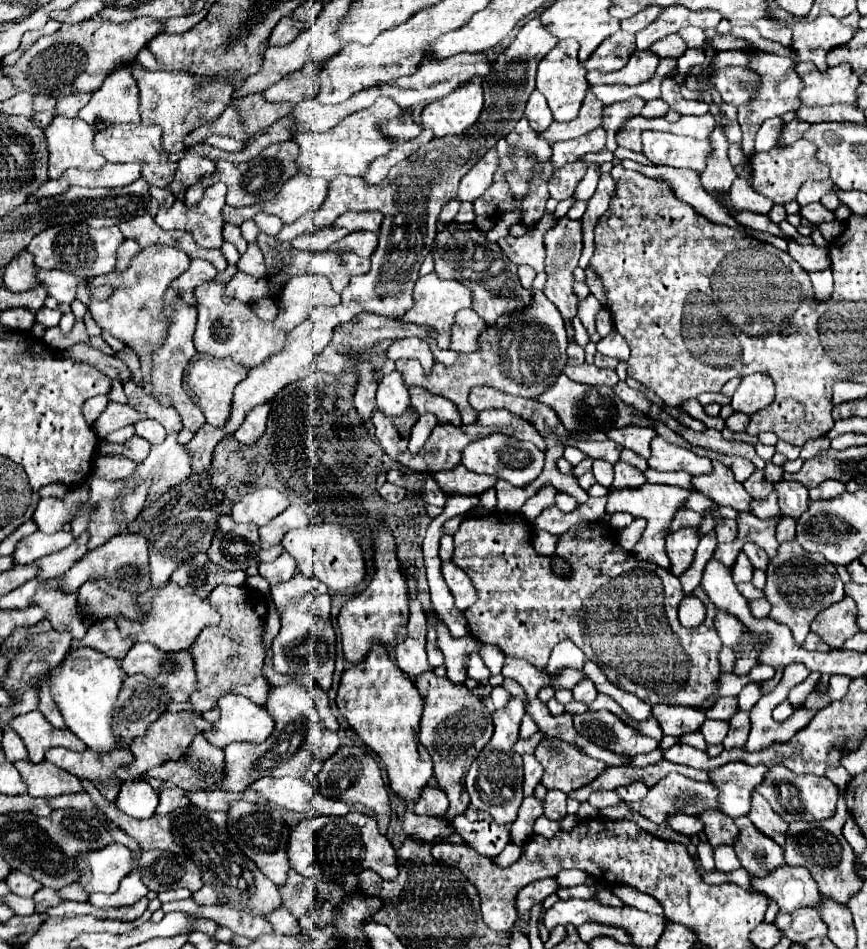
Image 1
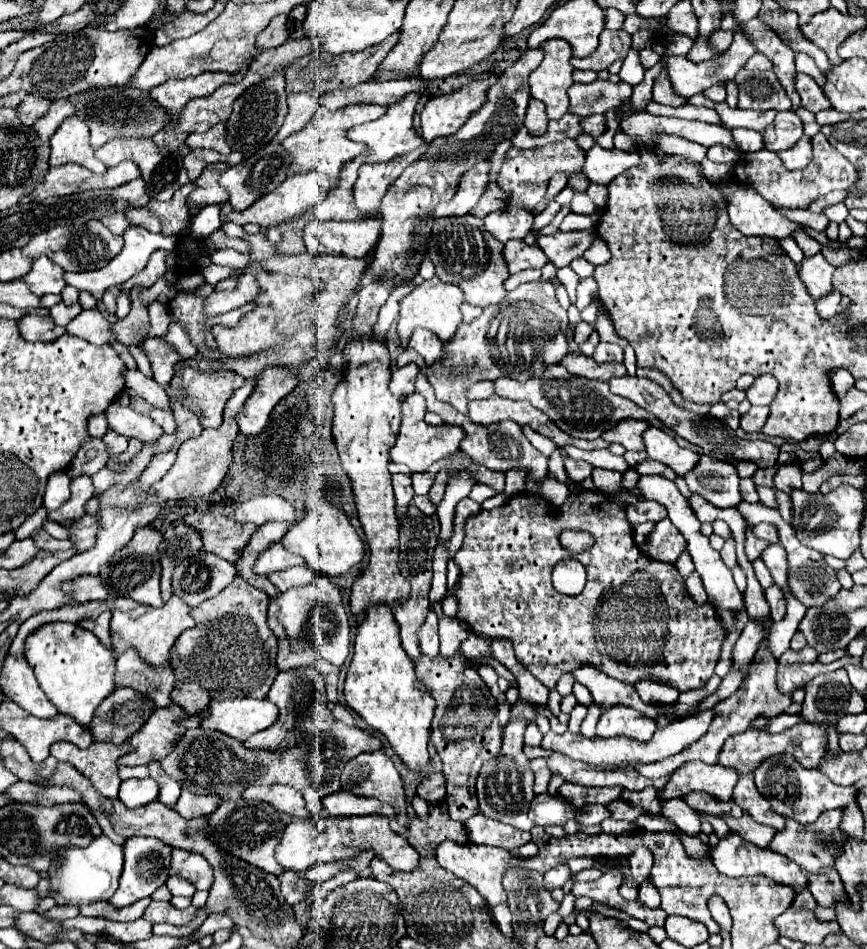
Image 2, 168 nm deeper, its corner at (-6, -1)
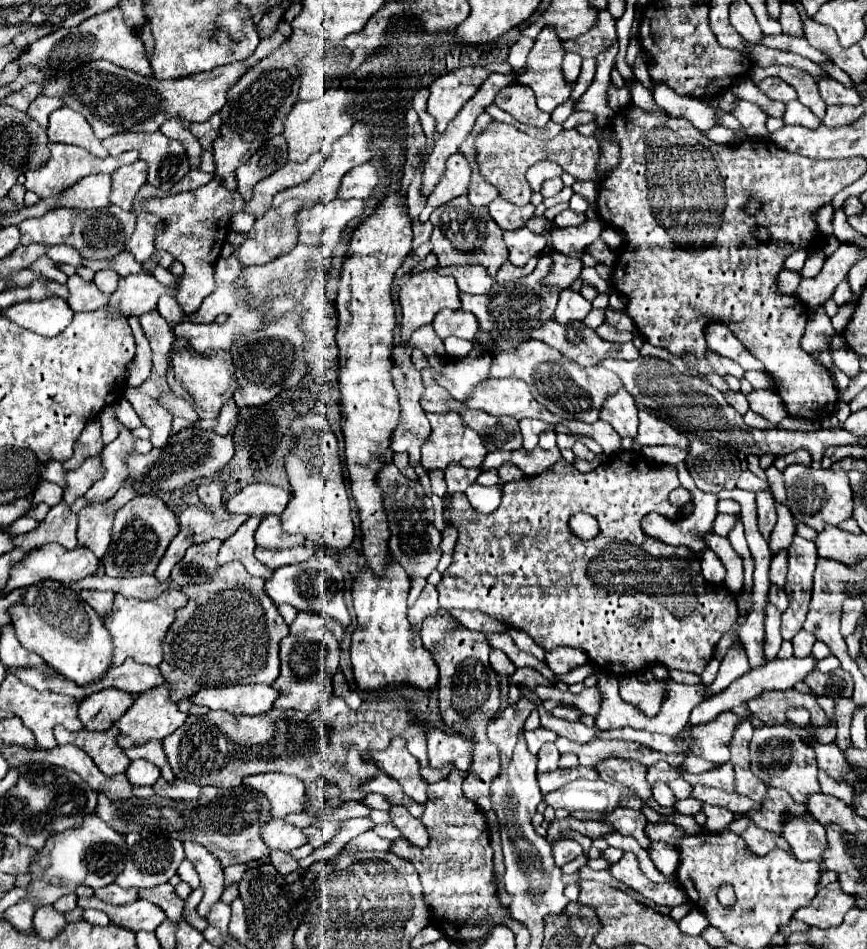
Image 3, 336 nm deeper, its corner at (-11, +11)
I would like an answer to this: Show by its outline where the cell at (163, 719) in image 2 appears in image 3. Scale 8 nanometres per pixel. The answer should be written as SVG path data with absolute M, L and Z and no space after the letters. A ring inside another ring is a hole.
M160 685L154 689L148 689L144 693L140 693L132 707L128 709L128 713L124 713L120 719L116 719L116 727L120 729L120 737L118 737L118 745L122 749L130 747L132 743L140 743L140 741L150 741L150 739L164 739L166 735L170 735L172 731L176 731L184 721L186 721L186 713L178 711L178 707L170 701L170 689L168 685Z

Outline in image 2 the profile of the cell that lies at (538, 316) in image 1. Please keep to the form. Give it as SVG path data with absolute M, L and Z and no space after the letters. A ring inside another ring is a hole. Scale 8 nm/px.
M533 281L509 291L497 307L487 307L473 323L463 323L455 337L445 345L445 361L435 361L429 369L421 371L429 377L439 401L445 401L459 411L467 411L469 383L477 383L491 377L525 379L541 377L547 365L559 365L569 353L567 347L567 311L555 297L551 283ZM469 345L469 347L465 347ZM507 357L507 361L505 361Z

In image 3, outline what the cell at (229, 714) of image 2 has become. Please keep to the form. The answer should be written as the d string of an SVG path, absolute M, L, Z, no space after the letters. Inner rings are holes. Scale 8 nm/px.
M234 685L218 689L200 689L190 697L196 705L206 705L210 709L222 709L234 715L260 715L272 709L278 691L270 685Z

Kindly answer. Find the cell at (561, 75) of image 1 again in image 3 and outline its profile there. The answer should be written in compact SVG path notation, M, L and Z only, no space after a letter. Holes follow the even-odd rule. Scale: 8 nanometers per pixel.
M544 27L540 31L540 35L536 37L534 47L532 47L532 51L528 55L526 71L522 75L518 75L518 79L516 79L520 85L526 85L526 87L530 87L534 91L536 101L538 101L538 107L542 111L546 111L546 113L550 113L556 105L564 103L570 97L570 93L572 93L572 89L566 85L564 75L562 75L562 59L564 59L564 53L566 51L562 47L562 41L556 35L556 29L554 27Z

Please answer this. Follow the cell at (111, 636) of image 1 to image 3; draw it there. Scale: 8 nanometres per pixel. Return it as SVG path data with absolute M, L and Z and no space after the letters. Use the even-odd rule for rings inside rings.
M82 591L80 595L88 605L94 607L94 611L98 615L106 615L110 611L110 605L112 605L112 599L114 599L112 591Z

